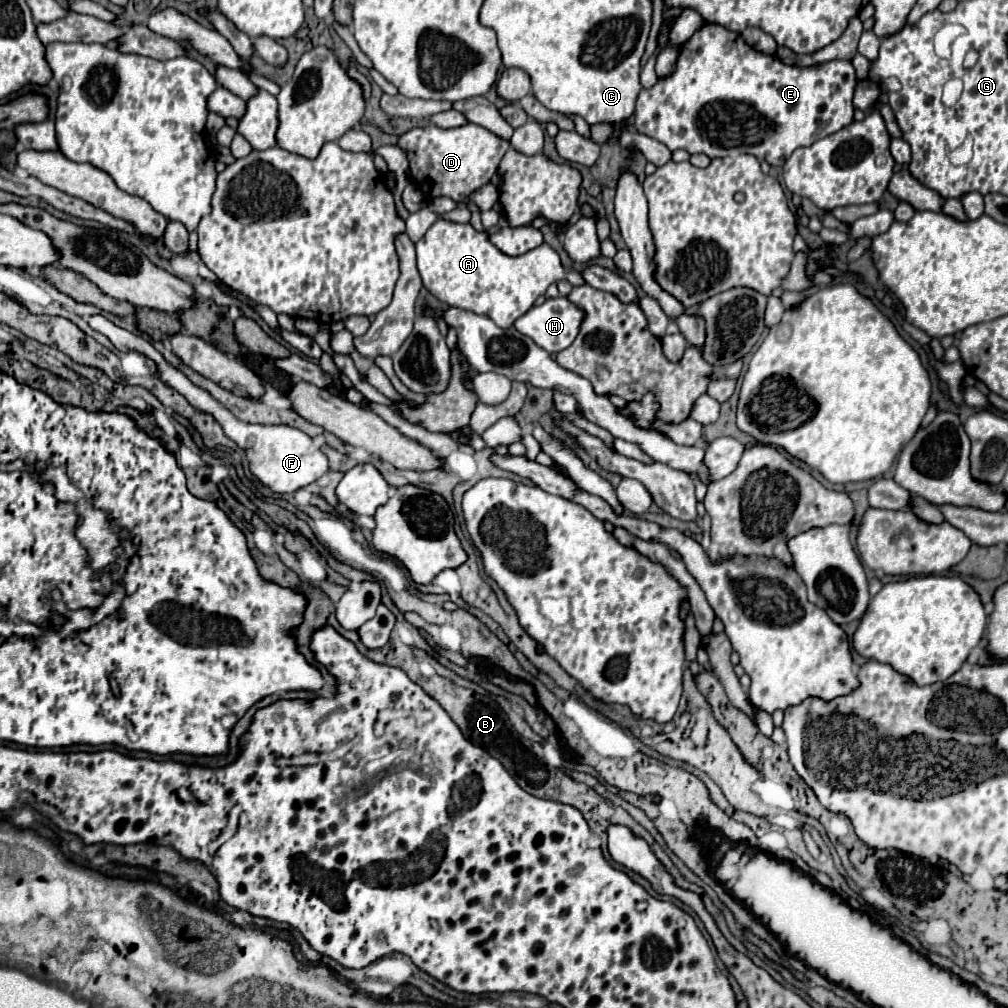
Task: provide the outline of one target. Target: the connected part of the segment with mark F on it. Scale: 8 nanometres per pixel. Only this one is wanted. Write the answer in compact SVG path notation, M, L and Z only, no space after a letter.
M91 316L89 324L93 330L105 334L117 350L121 352L139 352L143 356L147 356L149 360L155 362L157 366L157 376L163 380L163 384L171 386L173 390L177 390L181 396L187 398L187 402L195 408L201 410L205 414L211 414L213 418L217 418L217 422L221 424L223 432L227 438L231 438L241 450L245 450L245 456L249 460L249 470L253 476L257 476L269 490L273 490L275 494L287 494L287 492L295 492L299 488L305 488L307 484L315 482L319 476L323 476L325 472L329 472L329 462L327 456L313 444L311 436L307 436L305 432L285 426L285 424L277 424L277 426L265 426L265 424L249 424L249 422L241 422L239 418L235 418L229 410L225 410L225 406L221 406L207 390L201 390L199 386L195 386L181 370L173 368L147 340L115 326L113 322L109 322L103 316Z

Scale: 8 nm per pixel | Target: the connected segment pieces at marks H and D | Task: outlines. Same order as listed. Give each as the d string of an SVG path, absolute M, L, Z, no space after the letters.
M565 296L545 300L515 320L517 332L529 336L549 354L557 354L571 346L579 332L583 312Z
M465 124L447 130L437 126L413 128L399 138L397 146L407 152L411 164L411 182L419 186L427 200L447 196L455 202L465 202L473 190L481 188L493 178L503 154L511 144L509 140L489 132L483 126Z

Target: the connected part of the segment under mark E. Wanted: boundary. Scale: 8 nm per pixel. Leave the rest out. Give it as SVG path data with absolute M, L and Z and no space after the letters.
M705 22L679 52L677 68L671 76L659 78L649 90L641 90L635 106L635 130L663 142L671 152L687 150L689 154L707 154L709 158L753 154L771 166L783 166L793 150L841 130L853 122L853 90L857 78L849 60L831 60L815 66L789 66L777 56L753 50L741 34L723 26Z

